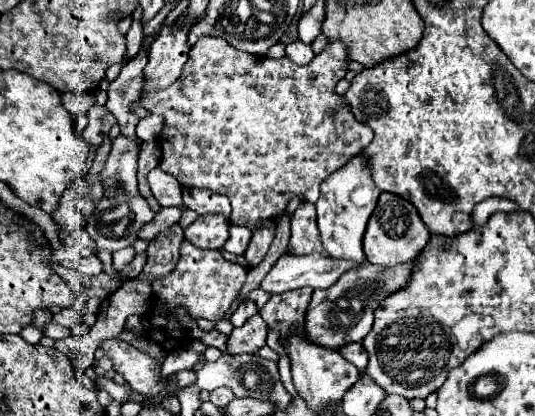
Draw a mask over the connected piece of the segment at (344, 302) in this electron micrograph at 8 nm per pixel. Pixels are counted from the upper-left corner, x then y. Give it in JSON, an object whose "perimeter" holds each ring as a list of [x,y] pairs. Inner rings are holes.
{"perimeter":[[[412,262],[392,266],[392,268],[380,268],[376,264],[366,264],[358,270],[350,270],[344,276],[340,276],[338,284],[334,284],[328,290],[314,290],[312,300],[306,310],[306,318],[302,324],[302,334],[312,344],[320,344],[322,348],[338,350],[344,344],[350,342],[362,342],[362,338],[370,332],[374,322],[374,310],[378,304],[402,288],[406,280],[410,278]]]}

